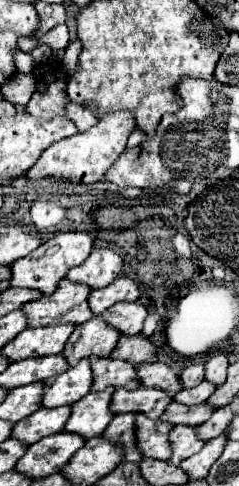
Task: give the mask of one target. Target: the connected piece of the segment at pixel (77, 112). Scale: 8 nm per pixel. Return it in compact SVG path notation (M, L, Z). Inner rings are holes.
M70 100L66 102L66 118L70 118L78 126L78 132L84 132L98 122L96 114L90 108L76 104L76 102L70 102Z

